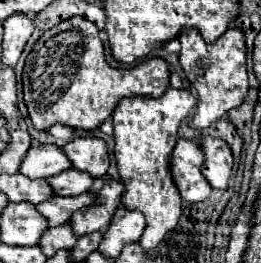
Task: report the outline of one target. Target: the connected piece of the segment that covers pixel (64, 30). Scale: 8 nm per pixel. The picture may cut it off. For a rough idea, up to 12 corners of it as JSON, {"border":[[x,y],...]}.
{"border":[[71,17],[23,67],[31,125],[93,131],[123,97],[161,97],[167,63],[105,61]]}

